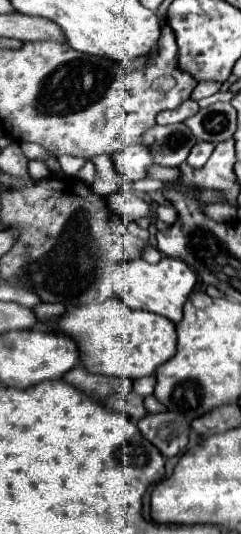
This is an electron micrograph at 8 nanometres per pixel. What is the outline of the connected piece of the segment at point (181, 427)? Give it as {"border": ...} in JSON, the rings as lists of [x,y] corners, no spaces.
{"border":[[[174,411],[150,413],[138,421],[138,429],[164,457],[176,457],[188,445],[190,423]]]}

